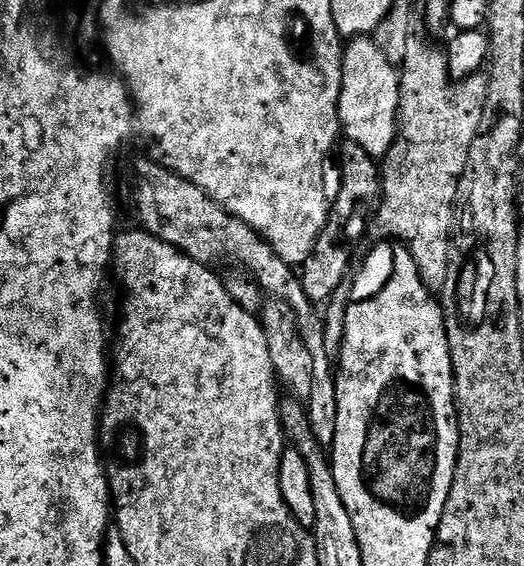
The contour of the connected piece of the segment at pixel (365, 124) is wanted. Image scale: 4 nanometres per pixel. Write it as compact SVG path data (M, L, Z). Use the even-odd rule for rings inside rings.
M354 38L343 51L342 70L338 108L341 131L349 143L364 146L368 155L385 158L398 135L399 69L388 62L373 39Z

